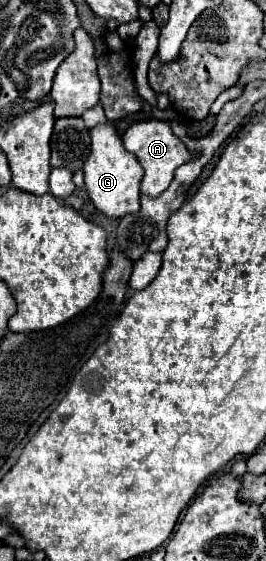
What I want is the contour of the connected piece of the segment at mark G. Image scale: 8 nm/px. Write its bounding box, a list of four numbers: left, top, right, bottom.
[83,123,141,219]

